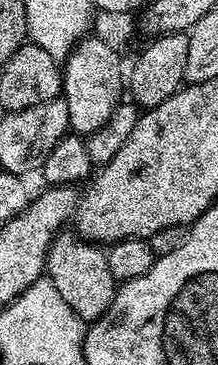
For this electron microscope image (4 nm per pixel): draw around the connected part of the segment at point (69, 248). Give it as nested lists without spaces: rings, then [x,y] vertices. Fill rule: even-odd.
[[[76,233],[58,234],[49,246],[49,256],[45,262],[47,278],[59,289],[59,297],[71,305],[71,309],[82,321],[92,321],[103,317],[111,305],[119,286],[111,277],[111,265],[107,265],[107,254],[98,244],[82,239]]]

